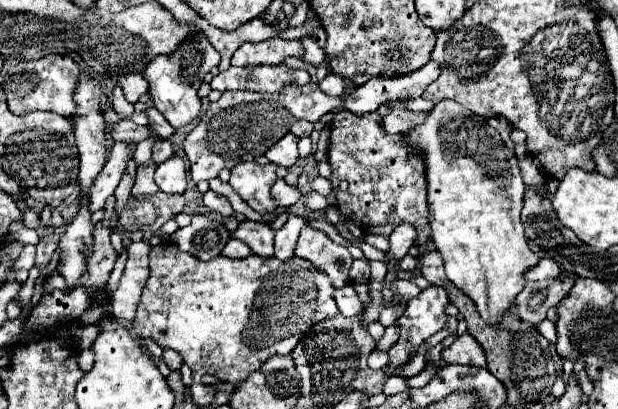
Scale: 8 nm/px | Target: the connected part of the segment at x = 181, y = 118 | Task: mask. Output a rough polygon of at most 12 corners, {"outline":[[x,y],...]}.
{"outline":[[205,33],[143,69],[173,129],[197,117],[197,89],[219,65]]}

